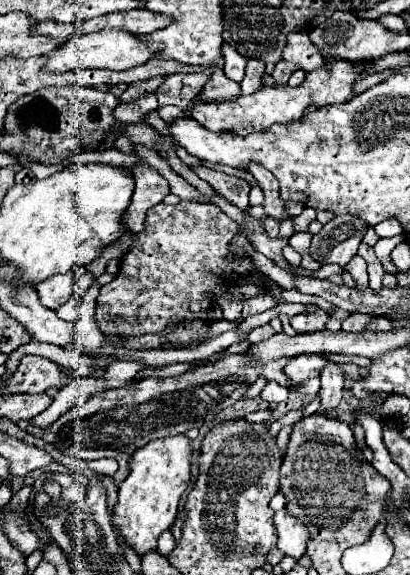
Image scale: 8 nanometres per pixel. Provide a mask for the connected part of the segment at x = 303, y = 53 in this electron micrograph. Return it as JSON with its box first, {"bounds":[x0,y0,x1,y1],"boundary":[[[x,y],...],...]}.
{"bounds":[281,32,323,72],"boundary":[[[295,32],[287,36],[287,44],[281,52],[281,60],[297,64],[305,72],[311,72],[323,66],[323,56],[319,56],[319,50],[307,40],[305,32]]]}

